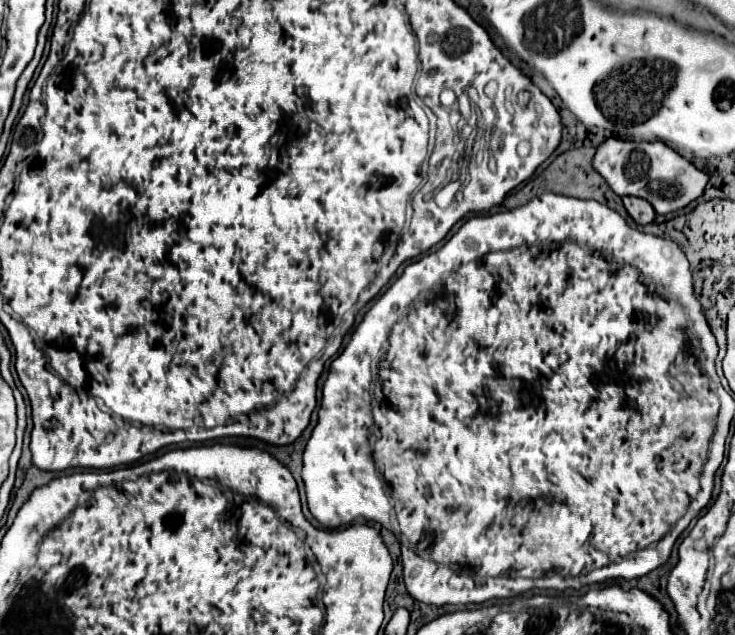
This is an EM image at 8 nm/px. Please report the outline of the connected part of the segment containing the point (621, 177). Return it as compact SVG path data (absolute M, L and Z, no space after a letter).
M607 138L603 144L597 146L593 168L597 168L599 176L609 184L615 194L645 198L657 214L685 208L689 202L703 194L709 180L705 172L697 170L689 160L679 156L663 142L629 142Z

